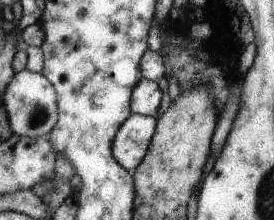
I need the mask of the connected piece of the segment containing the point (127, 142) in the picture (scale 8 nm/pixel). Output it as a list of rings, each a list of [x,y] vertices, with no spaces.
[[[130,113],[120,124],[111,142],[111,153],[124,170],[132,172],[138,166],[146,154],[155,124],[153,116],[136,113]]]

